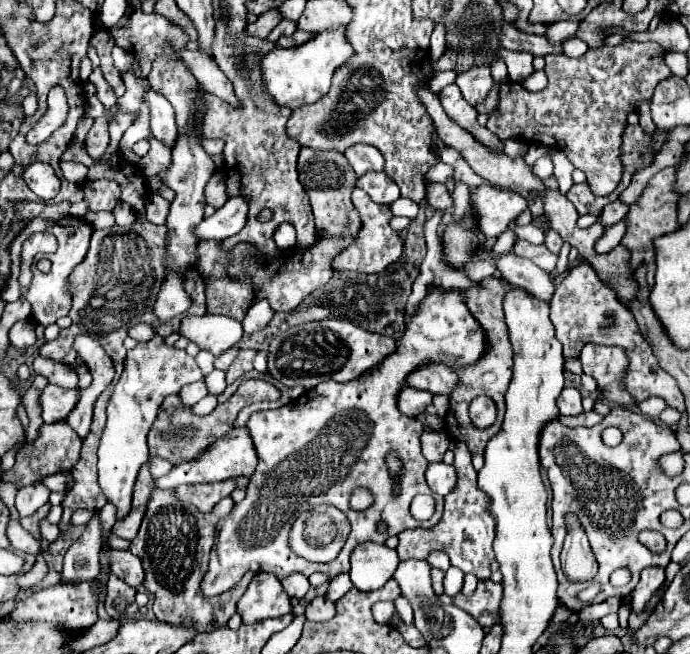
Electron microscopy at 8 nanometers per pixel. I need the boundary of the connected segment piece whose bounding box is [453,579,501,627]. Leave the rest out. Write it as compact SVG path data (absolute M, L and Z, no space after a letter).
M491 579L479 581L475 593L469 597L461 593L453 597L453 605L473 615L483 627L493 627L499 621L499 615L497 615L499 601L501 601L501 585L493 583Z

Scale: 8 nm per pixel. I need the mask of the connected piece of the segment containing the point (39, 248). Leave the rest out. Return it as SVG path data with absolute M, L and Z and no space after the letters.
M51 233L45 235L31 235L25 243L23 243L23 251L21 251L21 289L27 291L29 283L25 283L25 279L31 279L31 263L35 253L55 253L57 251L57 239Z

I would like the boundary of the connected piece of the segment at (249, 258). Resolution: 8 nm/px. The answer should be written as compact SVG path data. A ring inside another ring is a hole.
M307 147L299 151L297 169L299 181L305 187L313 207L317 231L321 231L321 243L317 243L313 251L283 251L277 261L273 261L271 265L263 265L255 257L255 249L247 243L241 243L237 249L233 249L233 253L225 255L219 249L217 241L201 241L197 271L207 281L209 313L223 313L235 317L237 321L243 321L245 315L233 313L247 313L247 309L259 299L267 299L275 311L293 311L305 299L305 295L319 289L331 279L331 261L335 259L335 255L341 253L341 249L345 249L353 241L357 229L361 229L361 219L351 203L351 191L355 189L357 175L341 153L313 151Z

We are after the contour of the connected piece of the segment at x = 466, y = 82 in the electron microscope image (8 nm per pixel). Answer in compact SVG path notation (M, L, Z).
M475 65L471 67L469 71L463 71L459 73L457 77L457 87L463 95L465 101L469 101L471 105L477 105L479 101L483 101L489 93L489 89L493 87L493 75L491 75L491 69L489 65Z

